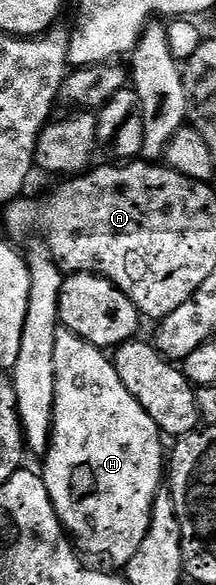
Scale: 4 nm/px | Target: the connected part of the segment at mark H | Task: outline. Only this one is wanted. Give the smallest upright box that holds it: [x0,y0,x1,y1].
[41,328,165,567]

